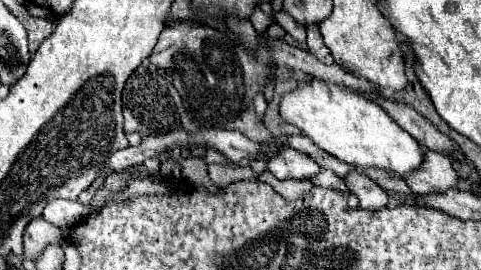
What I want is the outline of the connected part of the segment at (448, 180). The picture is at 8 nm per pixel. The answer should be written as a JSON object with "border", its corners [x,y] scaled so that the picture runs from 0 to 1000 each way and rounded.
{"border":[[[881,556],[881,607],[865,644],[840,659],[861,719],[919,719],[936,696],[952,696],[952,644],[940,622],[940,593],[906,570],[898,556]]]}

